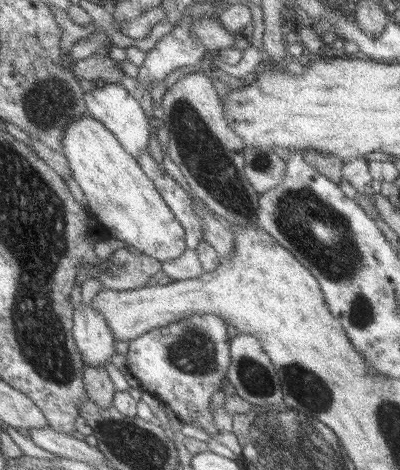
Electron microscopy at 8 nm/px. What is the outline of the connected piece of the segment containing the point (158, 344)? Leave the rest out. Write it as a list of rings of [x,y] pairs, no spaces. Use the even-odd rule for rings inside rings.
[[[212,314],[188,316],[134,338],[126,353],[127,372],[140,382],[141,390],[172,410],[183,424],[191,424],[216,436],[214,413],[208,410],[210,397],[220,390],[229,366],[227,324]]]

